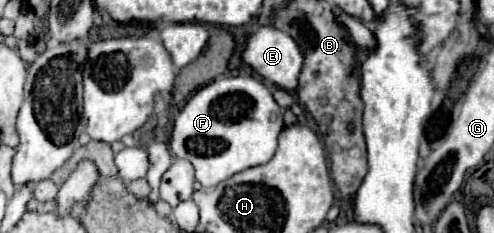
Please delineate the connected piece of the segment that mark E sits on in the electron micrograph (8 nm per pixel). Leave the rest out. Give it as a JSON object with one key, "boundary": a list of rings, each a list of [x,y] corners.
{"boundary":[[[257,25],[255,31],[245,41],[245,49],[241,51],[241,59],[243,59],[243,63],[247,63],[253,71],[257,71],[269,83],[273,83],[285,91],[297,89],[297,77],[301,73],[301,49],[283,31],[277,31],[271,25]]]}

